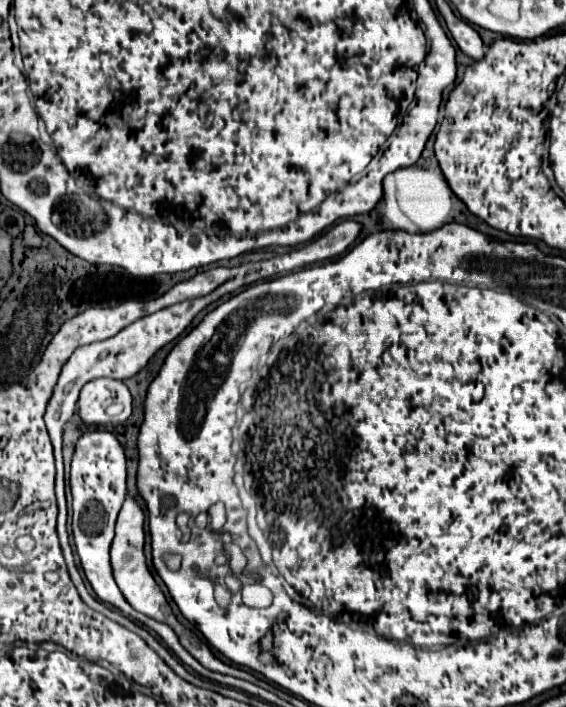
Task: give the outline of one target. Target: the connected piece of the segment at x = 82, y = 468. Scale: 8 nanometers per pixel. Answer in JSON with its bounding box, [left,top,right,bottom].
[70,430,232,682]

